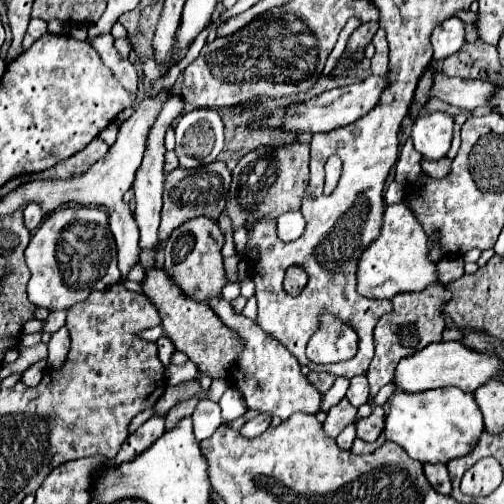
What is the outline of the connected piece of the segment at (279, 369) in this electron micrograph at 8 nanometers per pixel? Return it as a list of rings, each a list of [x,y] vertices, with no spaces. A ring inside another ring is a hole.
[[[210,299],[208,305],[218,313],[218,317],[230,329],[238,331],[242,335],[242,339],[246,341],[246,347],[244,347],[238,363],[234,365],[232,373],[228,375],[228,383],[242,391],[250,409],[280,417],[282,421],[286,421],[292,413],[298,413],[298,411],[316,413],[320,409],[322,395],[308,383],[308,379],[300,371],[296,357],[282,343],[278,343],[278,339],[274,339],[266,331],[262,331],[260,325],[246,319],[244,315],[234,313],[226,299]]]

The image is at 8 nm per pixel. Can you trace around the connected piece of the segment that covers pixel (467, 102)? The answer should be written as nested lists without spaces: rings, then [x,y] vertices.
[[[434,69],[434,83],[430,89],[430,95],[460,107],[464,111],[472,111],[480,105],[488,105],[488,99],[492,97],[496,85],[480,79],[464,79],[464,77],[448,77],[442,71]]]

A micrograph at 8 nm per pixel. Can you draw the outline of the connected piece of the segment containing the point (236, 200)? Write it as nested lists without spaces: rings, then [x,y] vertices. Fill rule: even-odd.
[[[294,141],[292,145],[266,147],[260,145],[246,153],[232,173],[232,187],[228,193],[228,215],[232,227],[250,227],[256,219],[278,219],[282,213],[300,211],[304,191],[310,181],[310,147]]]

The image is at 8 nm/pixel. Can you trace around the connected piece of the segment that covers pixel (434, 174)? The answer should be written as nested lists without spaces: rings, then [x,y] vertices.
[[[444,157],[438,161],[421,160],[421,167],[425,174],[435,179],[442,179],[448,175],[452,159]]]

